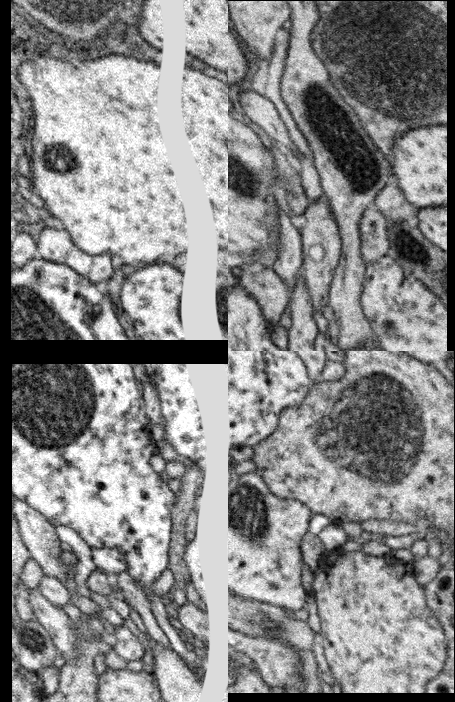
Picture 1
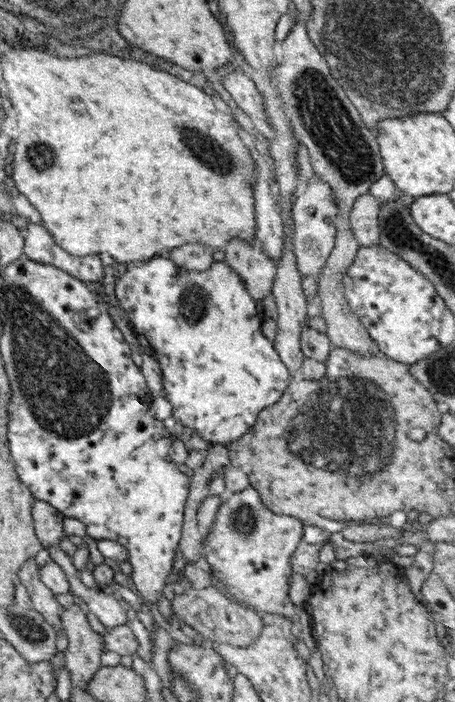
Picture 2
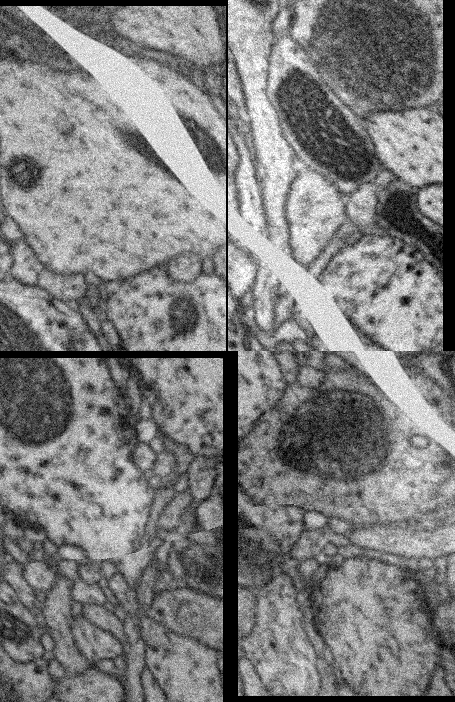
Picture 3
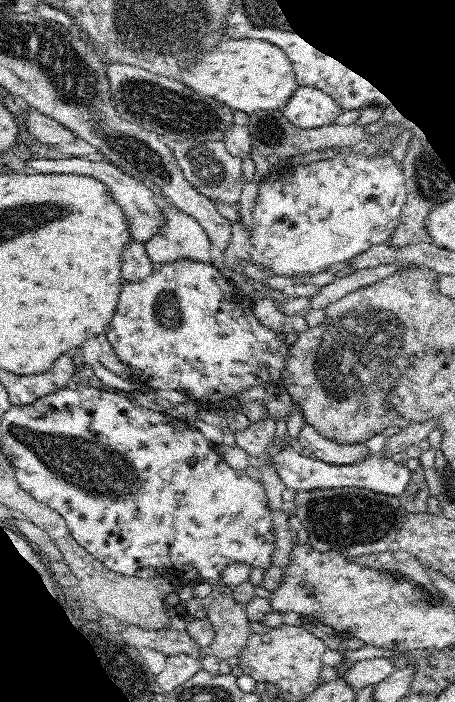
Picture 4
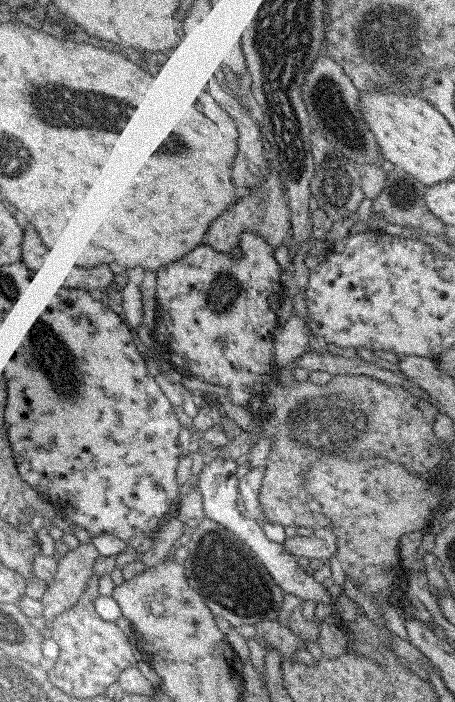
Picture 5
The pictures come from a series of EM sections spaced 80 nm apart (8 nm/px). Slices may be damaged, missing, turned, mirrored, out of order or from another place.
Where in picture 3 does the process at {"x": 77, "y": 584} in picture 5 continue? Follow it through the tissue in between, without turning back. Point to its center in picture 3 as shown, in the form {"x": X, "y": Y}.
{"x": 56, "y": 611}

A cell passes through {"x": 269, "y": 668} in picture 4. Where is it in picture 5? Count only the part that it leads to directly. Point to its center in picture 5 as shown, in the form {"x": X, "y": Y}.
{"x": 92, "y": 655}

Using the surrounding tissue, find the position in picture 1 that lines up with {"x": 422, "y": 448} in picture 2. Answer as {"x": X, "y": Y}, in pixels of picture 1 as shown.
{"x": 442, "y": 446}

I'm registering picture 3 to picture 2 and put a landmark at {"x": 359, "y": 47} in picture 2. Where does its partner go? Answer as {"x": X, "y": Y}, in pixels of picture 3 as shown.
{"x": 350, "y": 52}

